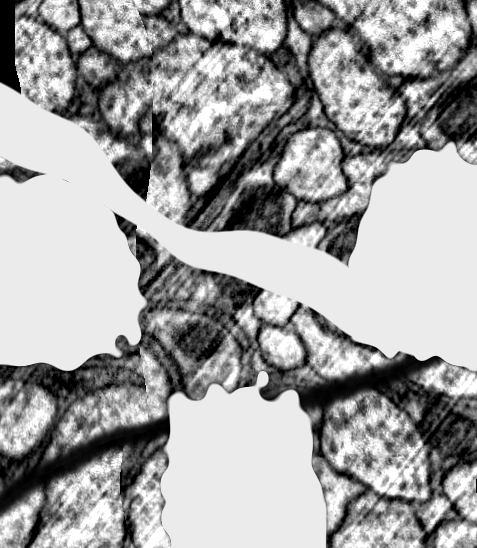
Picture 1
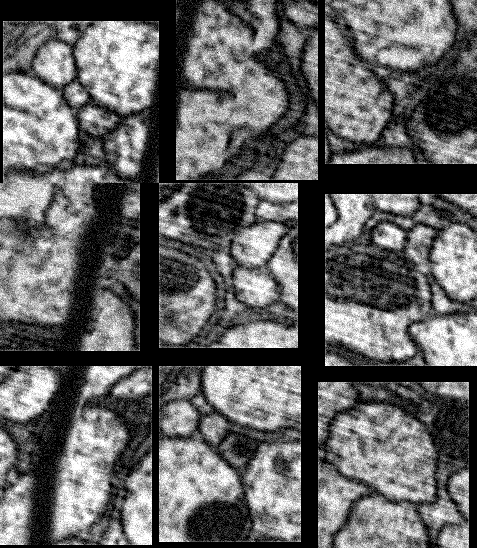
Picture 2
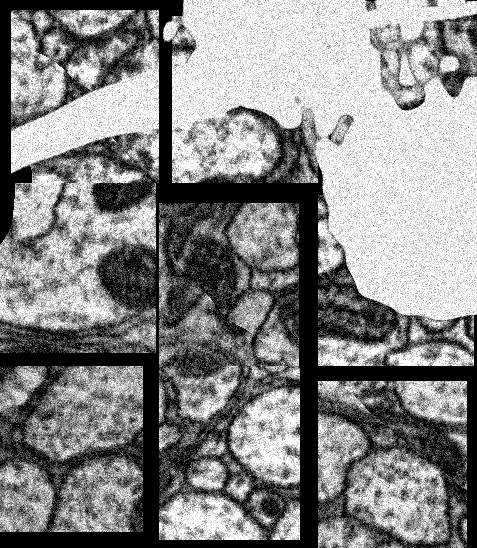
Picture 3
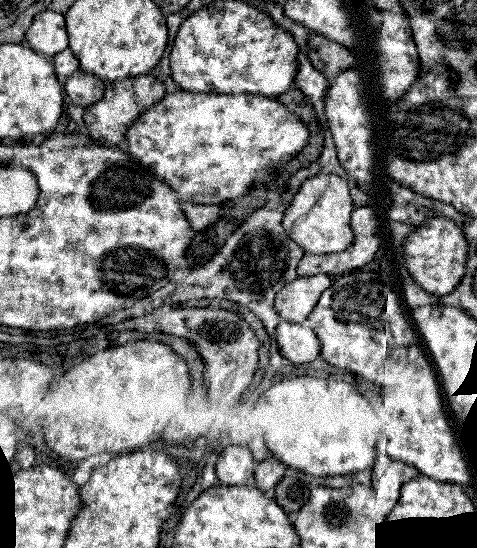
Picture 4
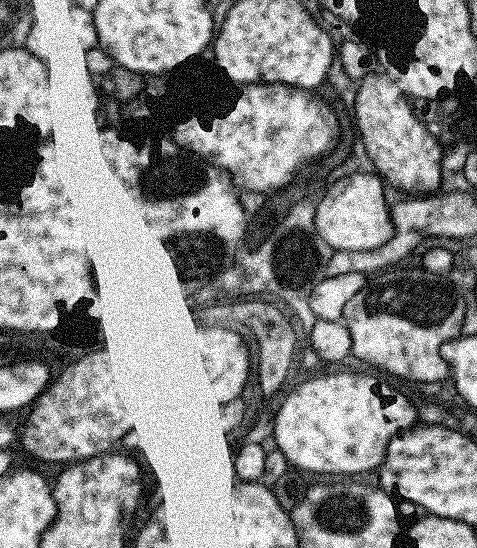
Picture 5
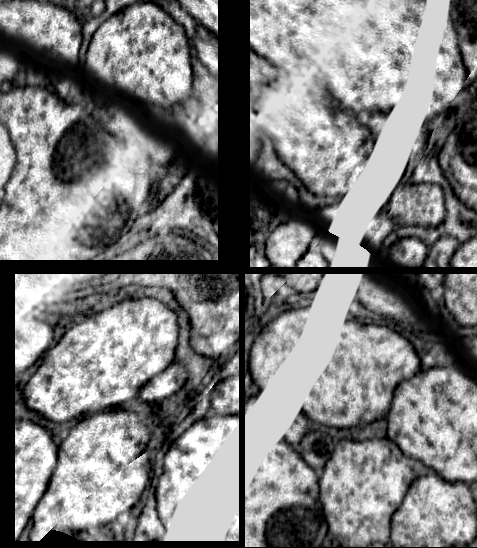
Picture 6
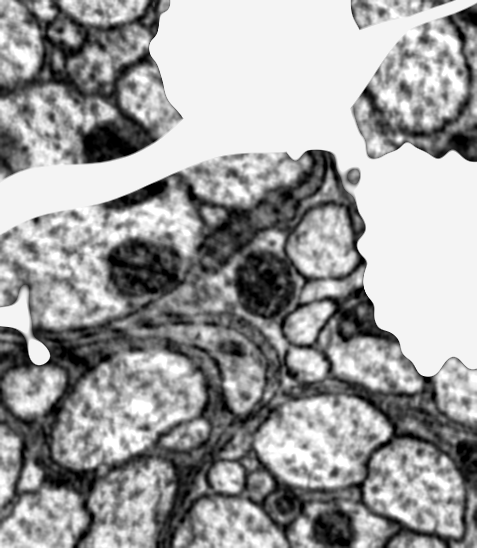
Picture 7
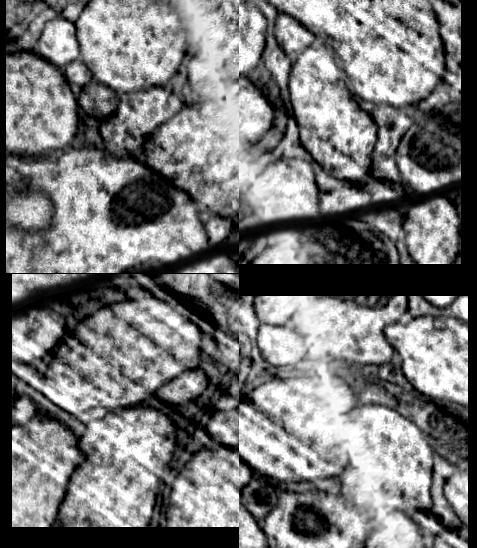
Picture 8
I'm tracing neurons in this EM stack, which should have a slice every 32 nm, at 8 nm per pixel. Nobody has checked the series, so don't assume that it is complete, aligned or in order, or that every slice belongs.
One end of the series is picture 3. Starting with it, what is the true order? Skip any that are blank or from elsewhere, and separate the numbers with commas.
3, 6, 2, 1, 4, 8, 7, 5

